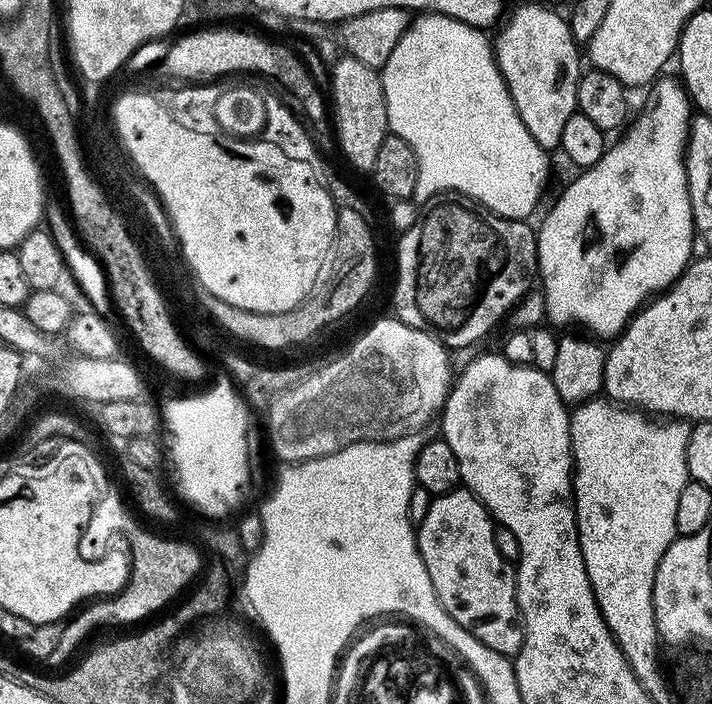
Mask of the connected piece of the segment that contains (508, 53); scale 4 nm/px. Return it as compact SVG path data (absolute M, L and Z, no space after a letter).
M520 4L511 12L512 9L507 13L502 27L495 33L497 36L494 36L496 65L500 68L510 98L518 110L518 118L522 118L522 126L530 130L530 138L534 138L534 142L538 142L538 146L542 146L545 150L559 149L562 129L565 128L566 121L578 111L576 99L578 82L582 75L581 49L580 52L576 49L579 47L577 41L572 38L567 19L563 15L560 17L554 9L547 8L544 4Z

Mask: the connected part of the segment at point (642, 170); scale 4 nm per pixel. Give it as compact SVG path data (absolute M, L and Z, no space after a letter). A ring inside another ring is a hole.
M661 75L652 81L647 89L648 101L640 113L635 113L630 127L619 137L617 144L609 143L604 149L602 158L594 162L594 166L583 169L577 180L572 180L564 188L564 193L552 204L552 209L544 216L540 228L536 232L536 262L538 265L539 283L544 283L542 299L544 302L544 314L547 323L552 326L556 324L581 324L593 337L615 338L624 331L633 315L640 311L649 300L664 291L679 278L693 259L692 236L694 238L694 227L692 218L691 198L688 196L687 166L685 164L685 152L688 144L688 129L694 117L694 108L690 103L690 97L684 91L683 83L675 75Z

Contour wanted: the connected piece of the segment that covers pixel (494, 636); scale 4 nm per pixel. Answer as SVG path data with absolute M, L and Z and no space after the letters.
M463 486L435 497L426 518L418 525L416 545L442 610L490 650L515 658L524 637L516 597L516 570L498 554L494 521L482 501Z

